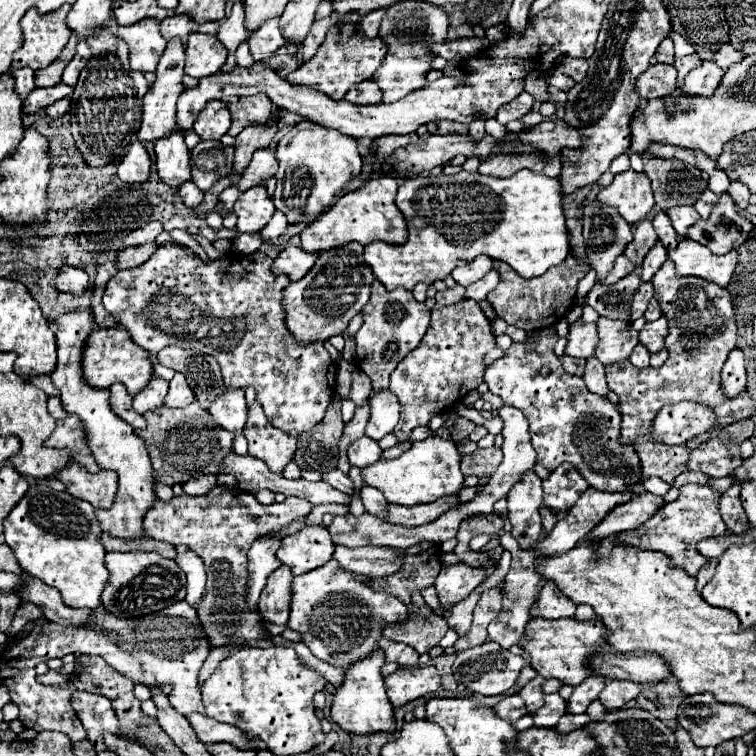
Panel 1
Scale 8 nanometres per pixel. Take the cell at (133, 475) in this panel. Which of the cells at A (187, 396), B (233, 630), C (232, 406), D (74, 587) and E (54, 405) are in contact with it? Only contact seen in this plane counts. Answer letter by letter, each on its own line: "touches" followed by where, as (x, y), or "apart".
A: apart
B: touches (143, 518)
C: apart
D: touches (98, 521)
E: touches (62, 405)

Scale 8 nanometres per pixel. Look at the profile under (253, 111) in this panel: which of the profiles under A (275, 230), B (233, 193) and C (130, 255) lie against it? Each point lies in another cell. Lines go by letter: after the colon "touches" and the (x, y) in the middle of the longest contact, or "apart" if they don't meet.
A: apart
B: apart
C: apart

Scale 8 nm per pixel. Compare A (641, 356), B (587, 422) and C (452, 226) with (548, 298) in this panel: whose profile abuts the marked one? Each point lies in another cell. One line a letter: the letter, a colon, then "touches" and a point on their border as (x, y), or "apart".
A: apart
B: touches (544, 327)
C: touches (530, 277)

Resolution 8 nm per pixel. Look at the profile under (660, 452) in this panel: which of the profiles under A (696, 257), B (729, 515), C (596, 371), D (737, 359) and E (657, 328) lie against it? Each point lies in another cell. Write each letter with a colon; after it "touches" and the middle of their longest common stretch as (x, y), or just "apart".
A: touches (694, 275)
B: apart
C: touches (606, 379)
D: touches (720, 378)
E: touches (668, 329)

